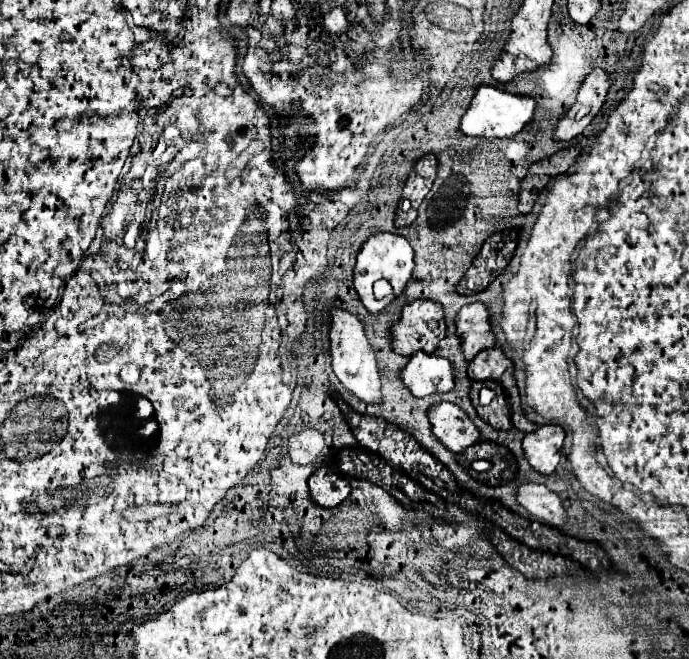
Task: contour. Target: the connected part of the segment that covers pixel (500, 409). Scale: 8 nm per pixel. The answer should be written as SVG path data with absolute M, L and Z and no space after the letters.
M496 388L496 398L488 404L488 406L478 406L476 412L488 420L492 426L500 428L500 430L510 430L512 428L512 418L510 418L510 406L508 406L508 398L504 394L504 388Z

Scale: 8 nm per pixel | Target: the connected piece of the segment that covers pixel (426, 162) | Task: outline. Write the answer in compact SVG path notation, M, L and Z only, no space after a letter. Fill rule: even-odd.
M426 154L418 160L414 170L410 172L412 180L436 180L438 174L438 158L434 154Z

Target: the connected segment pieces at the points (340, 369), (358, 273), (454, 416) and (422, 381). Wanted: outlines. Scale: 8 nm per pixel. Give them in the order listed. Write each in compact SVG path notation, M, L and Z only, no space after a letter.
M332 310L332 328L330 328L330 354L332 354L332 370L338 376L338 380L348 388L352 394L356 394L366 404L378 406L382 402L382 378L380 368L374 356L374 348L366 336L364 324L350 312L344 310Z
M376 232L372 234L362 250L358 252L358 262L356 262L356 268L354 268L354 288L362 300L362 304L372 312L372 314L380 314L386 306L392 304L394 296L386 296L382 300L376 300L374 298L374 292L372 292L372 284L380 278L386 278L392 282L394 290L404 290L408 280L412 278L412 272L414 272L414 250L410 246L410 242L400 236L400 234L392 234L392 232Z
M452 402L432 406L428 418L432 422L432 430L436 430L436 438L440 438L440 442L444 442L456 454L462 454L468 446L480 440L480 430L474 426L468 414Z
M420 350L410 356L408 366L404 368L404 384L408 384L408 390L412 390L418 398L446 394L456 386L454 366L446 358Z

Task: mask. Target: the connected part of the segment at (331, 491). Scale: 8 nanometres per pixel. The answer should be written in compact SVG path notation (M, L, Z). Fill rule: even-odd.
M322 466L308 478L312 500L322 508L334 508L350 496L350 478L342 478L342 472L334 466Z

